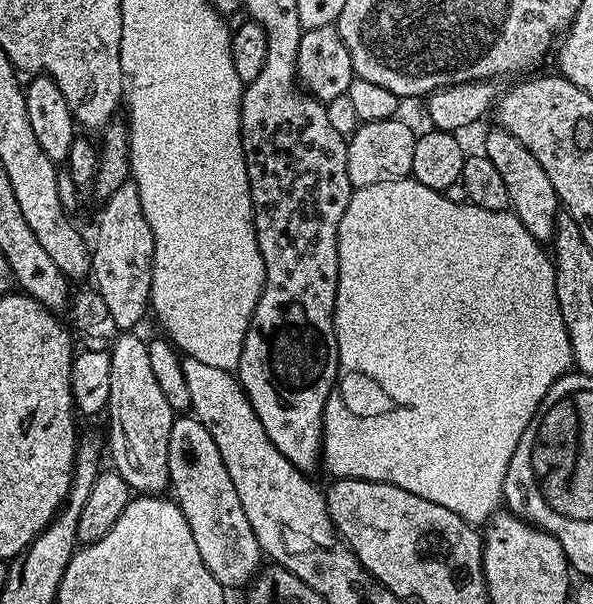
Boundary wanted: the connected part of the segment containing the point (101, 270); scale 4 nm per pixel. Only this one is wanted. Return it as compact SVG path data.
M126 180L102 205L98 217L96 241L91 250L91 278L94 288L106 303L109 322L120 331L133 330L149 310L151 265L154 260L155 238L143 215L139 190L133 180Z

